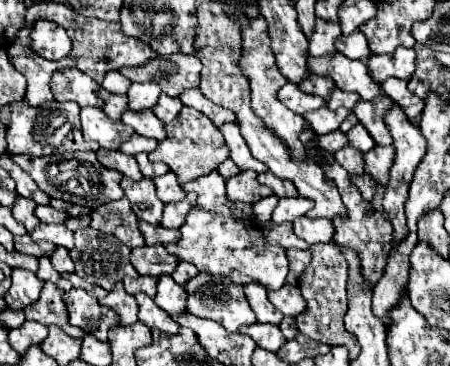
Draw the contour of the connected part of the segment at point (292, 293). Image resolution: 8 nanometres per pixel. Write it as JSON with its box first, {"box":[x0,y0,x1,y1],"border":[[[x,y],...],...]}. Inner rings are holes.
{"box":[269,284,305,316],"border":[[[285,284],[281,290],[269,292],[269,300],[285,316],[297,316],[305,310],[305,300],[303,300],[299,288],[291,286],[291,284]]]}

